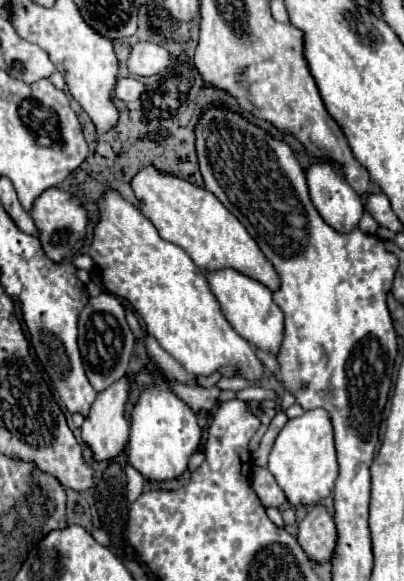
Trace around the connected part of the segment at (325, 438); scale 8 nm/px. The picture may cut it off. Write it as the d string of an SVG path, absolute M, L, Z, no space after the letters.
M311 409L305 411L301 417L289 419L269 453L267 467L293 507L317 505L319 501L323 501L333 491L333 483L337 479L331 415L325 409Z

